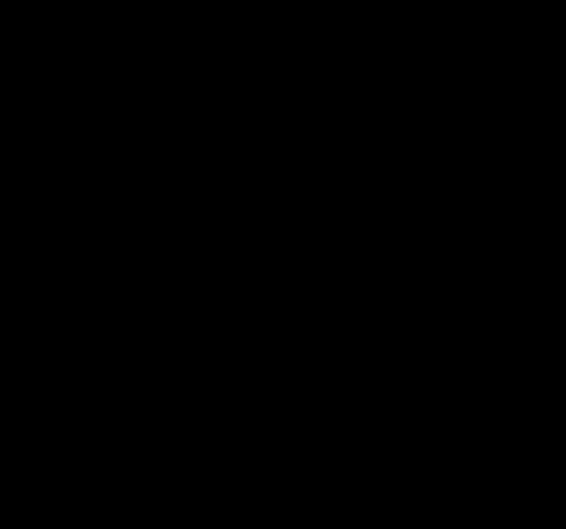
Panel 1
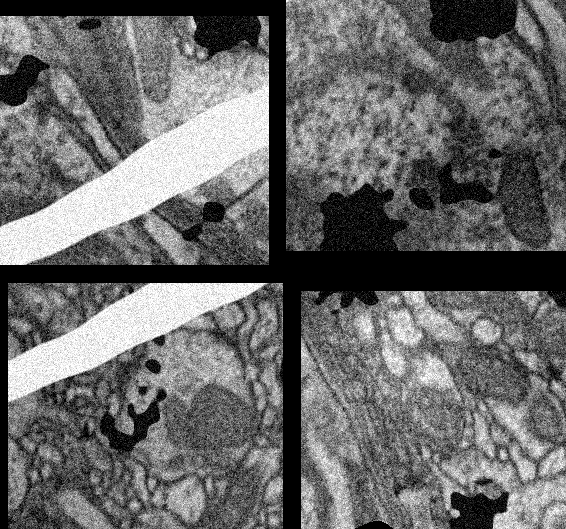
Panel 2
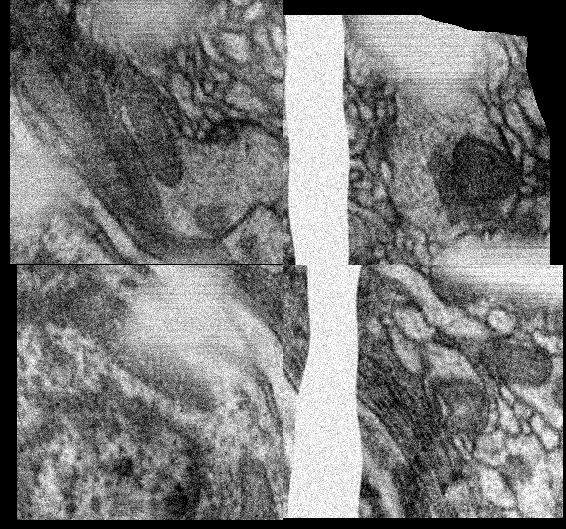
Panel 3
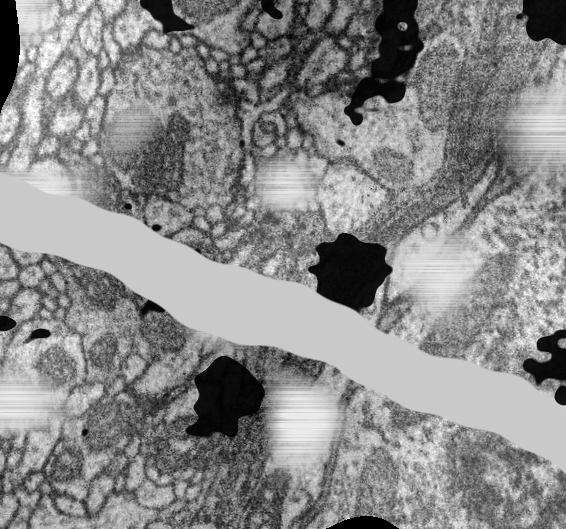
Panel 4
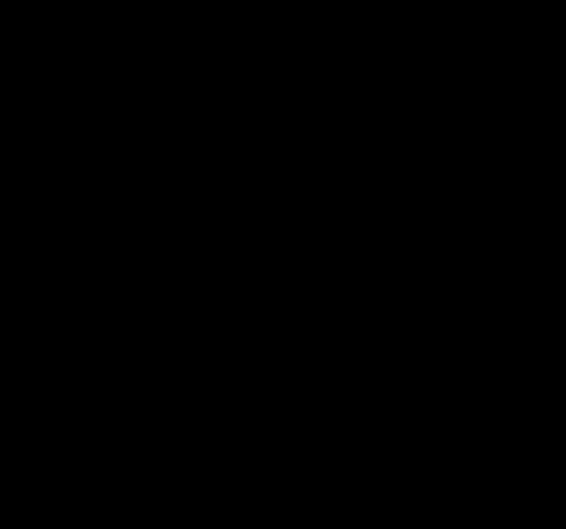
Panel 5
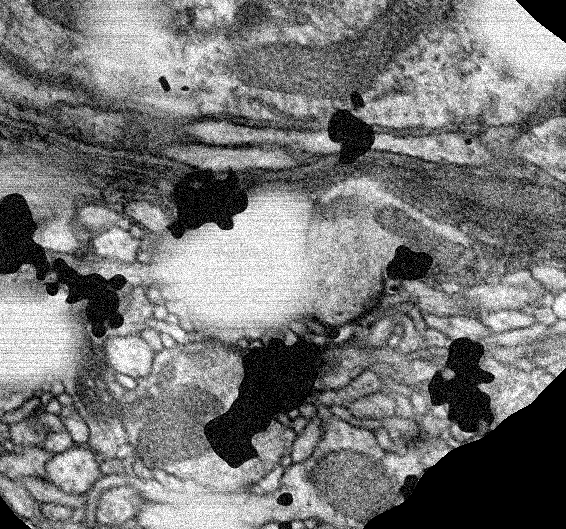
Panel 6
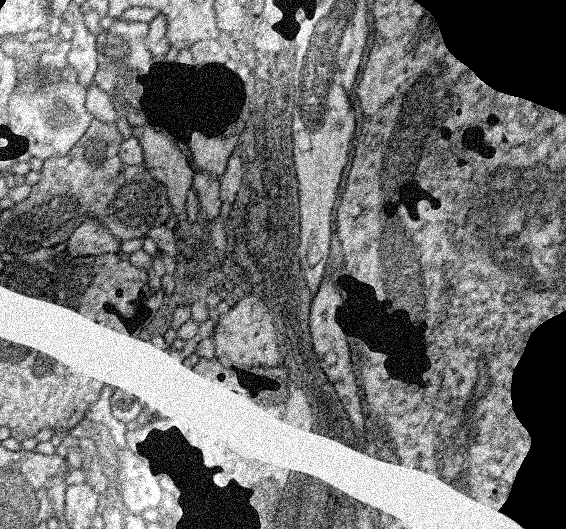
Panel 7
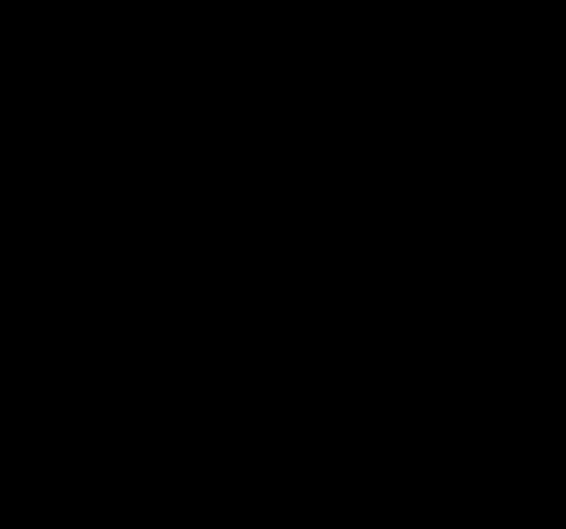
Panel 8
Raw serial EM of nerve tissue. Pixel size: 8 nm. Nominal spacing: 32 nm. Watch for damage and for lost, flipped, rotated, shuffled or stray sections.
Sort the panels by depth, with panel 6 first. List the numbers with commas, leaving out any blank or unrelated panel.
6, 2, 3, 4, 7

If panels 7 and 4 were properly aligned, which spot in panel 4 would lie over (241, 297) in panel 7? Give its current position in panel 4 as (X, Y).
(325, 226)

